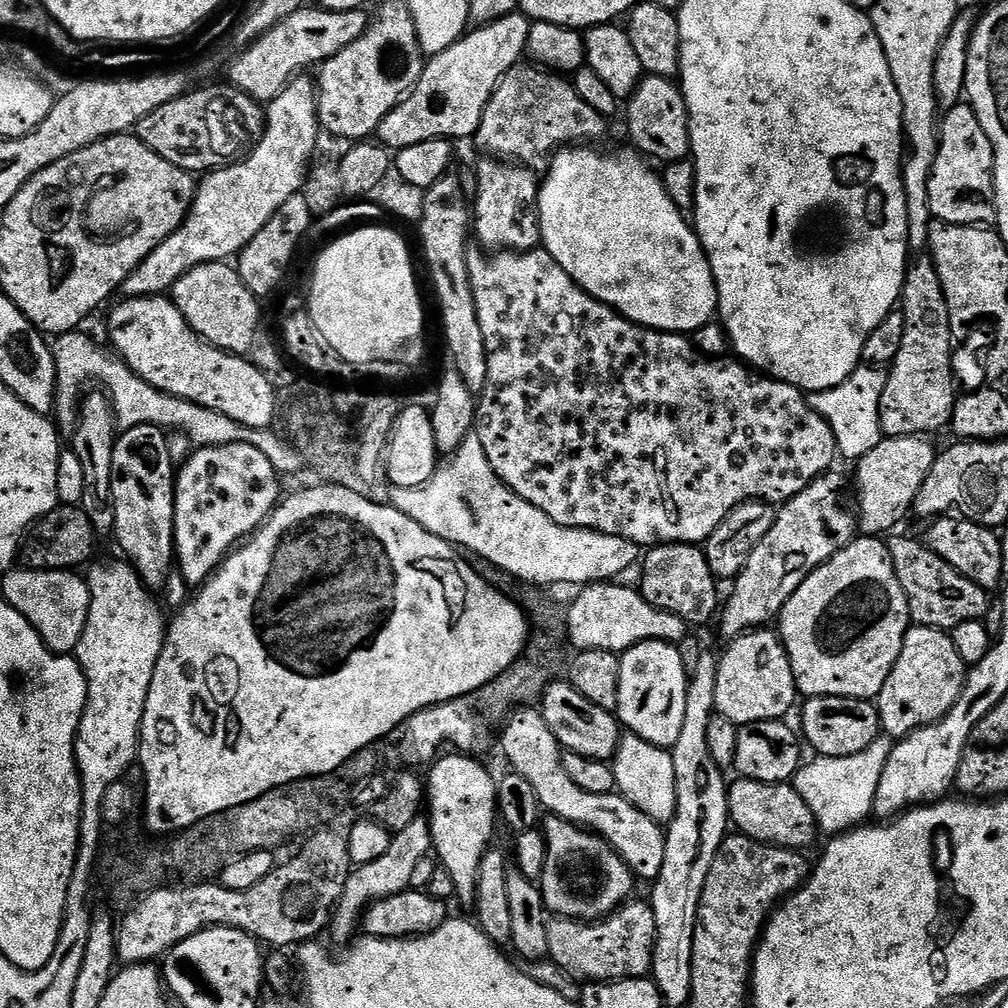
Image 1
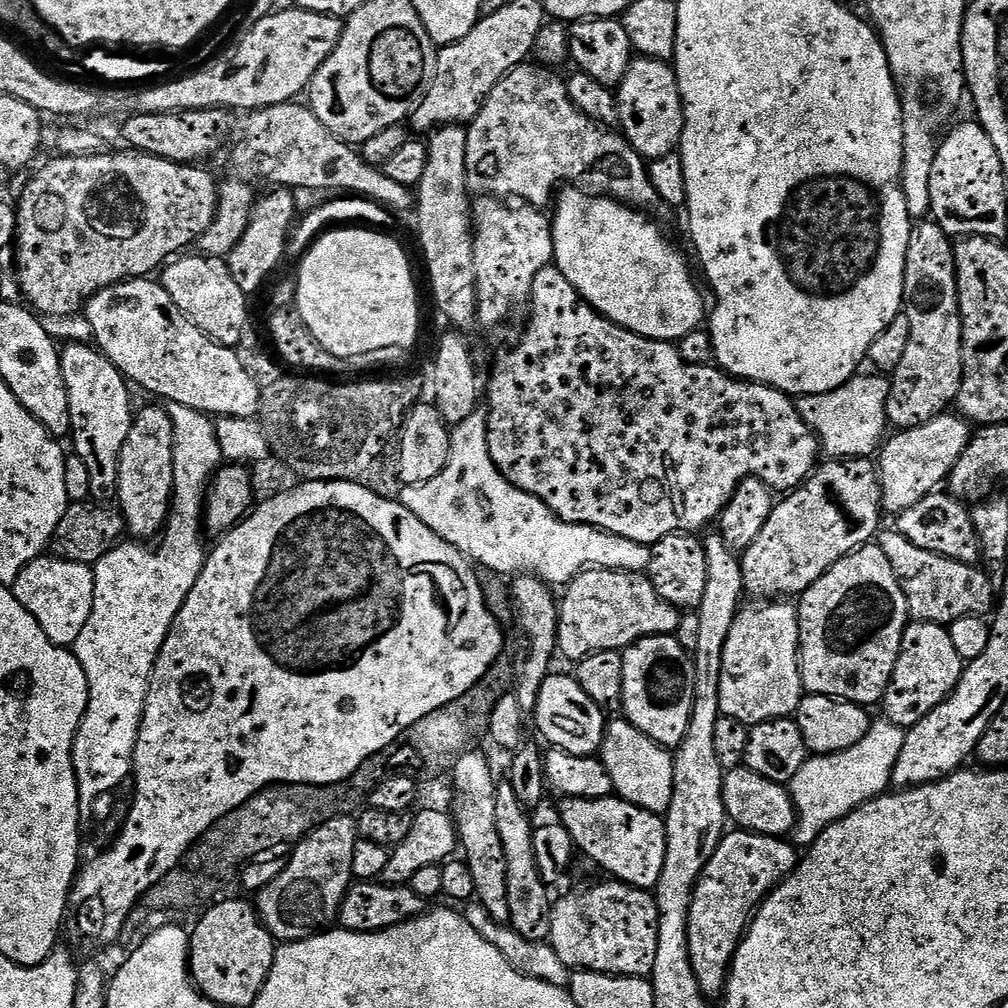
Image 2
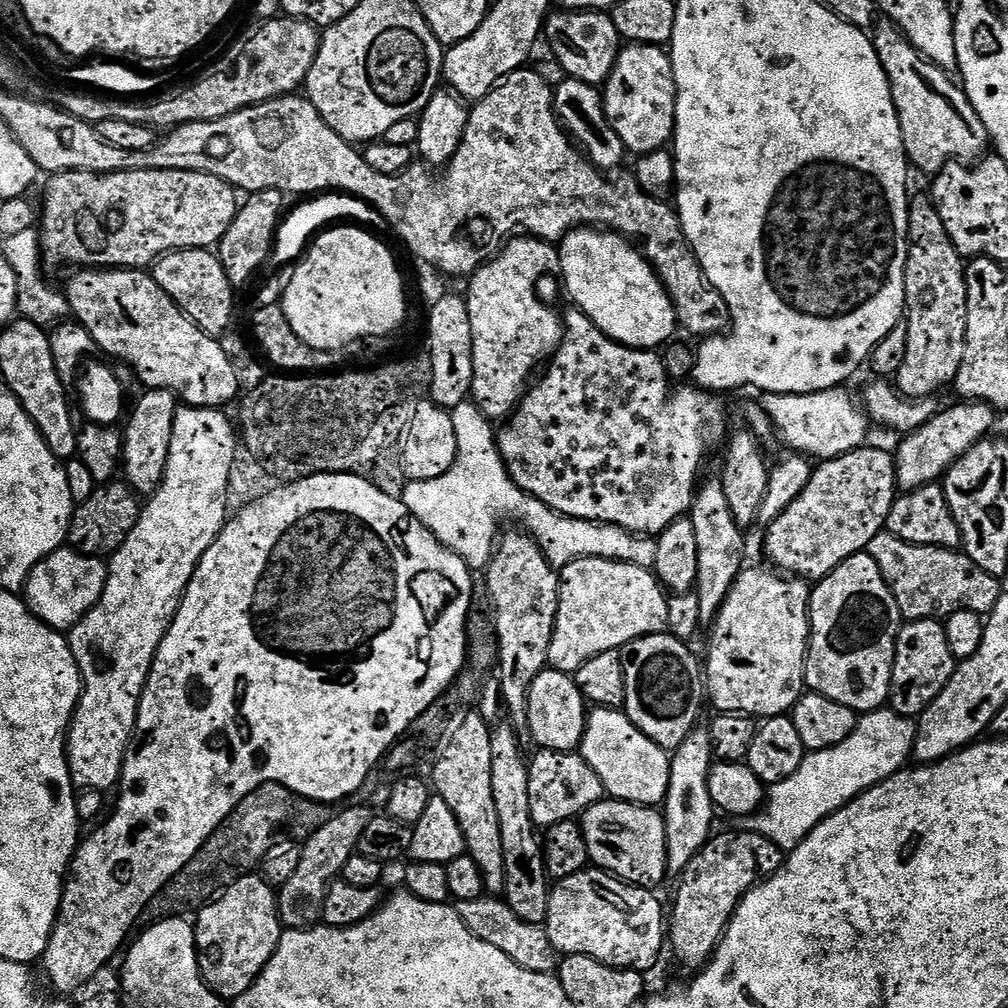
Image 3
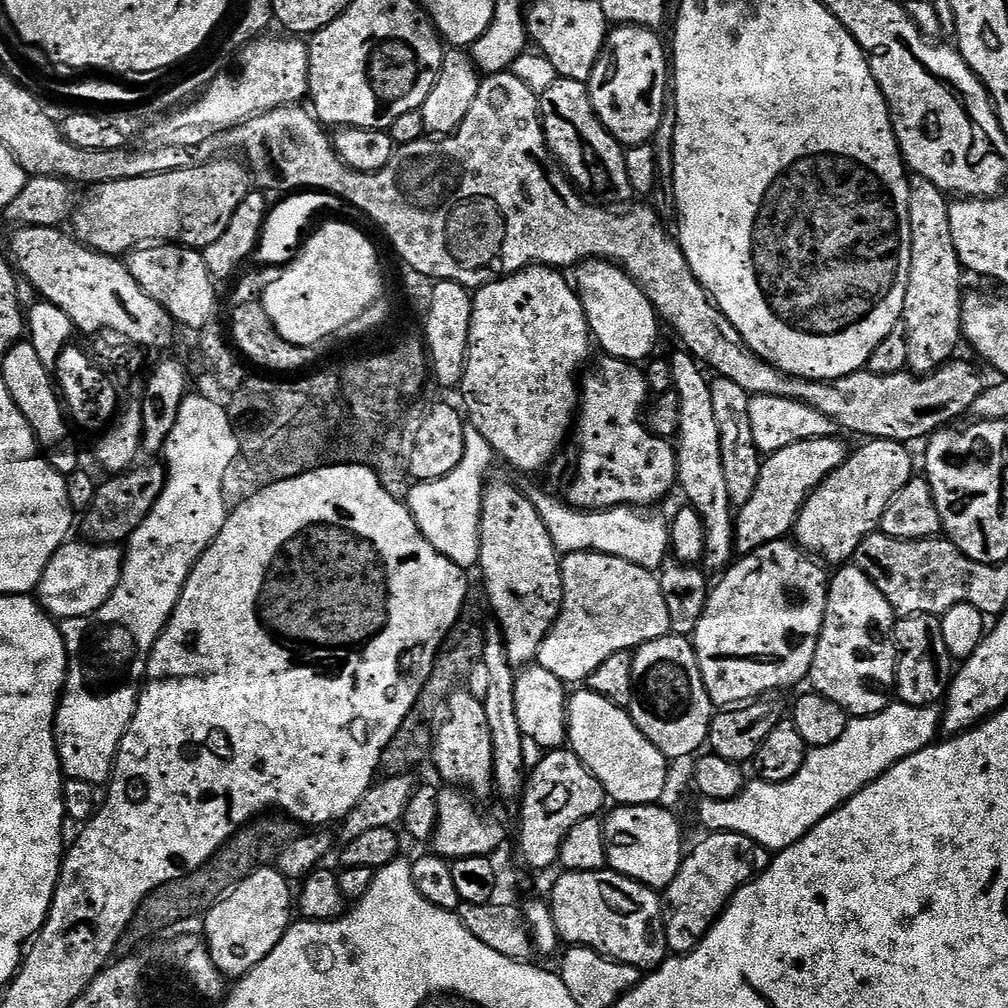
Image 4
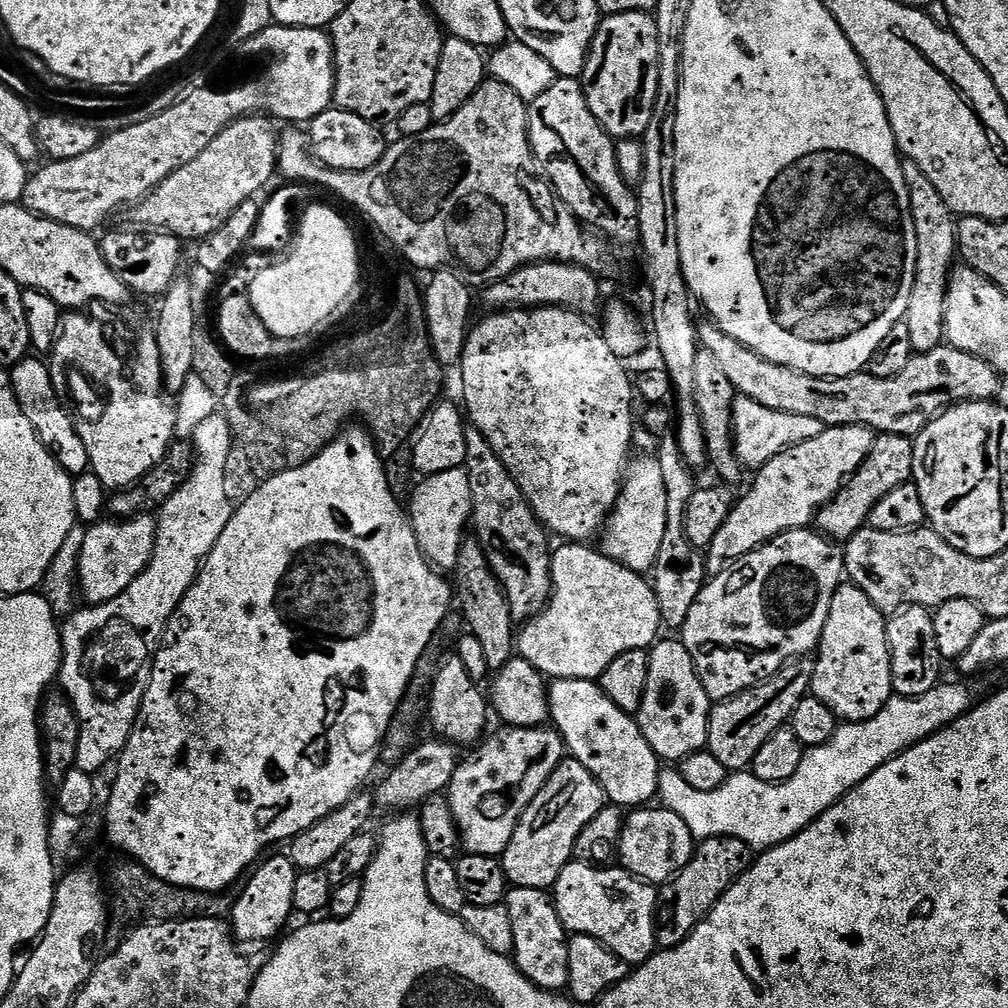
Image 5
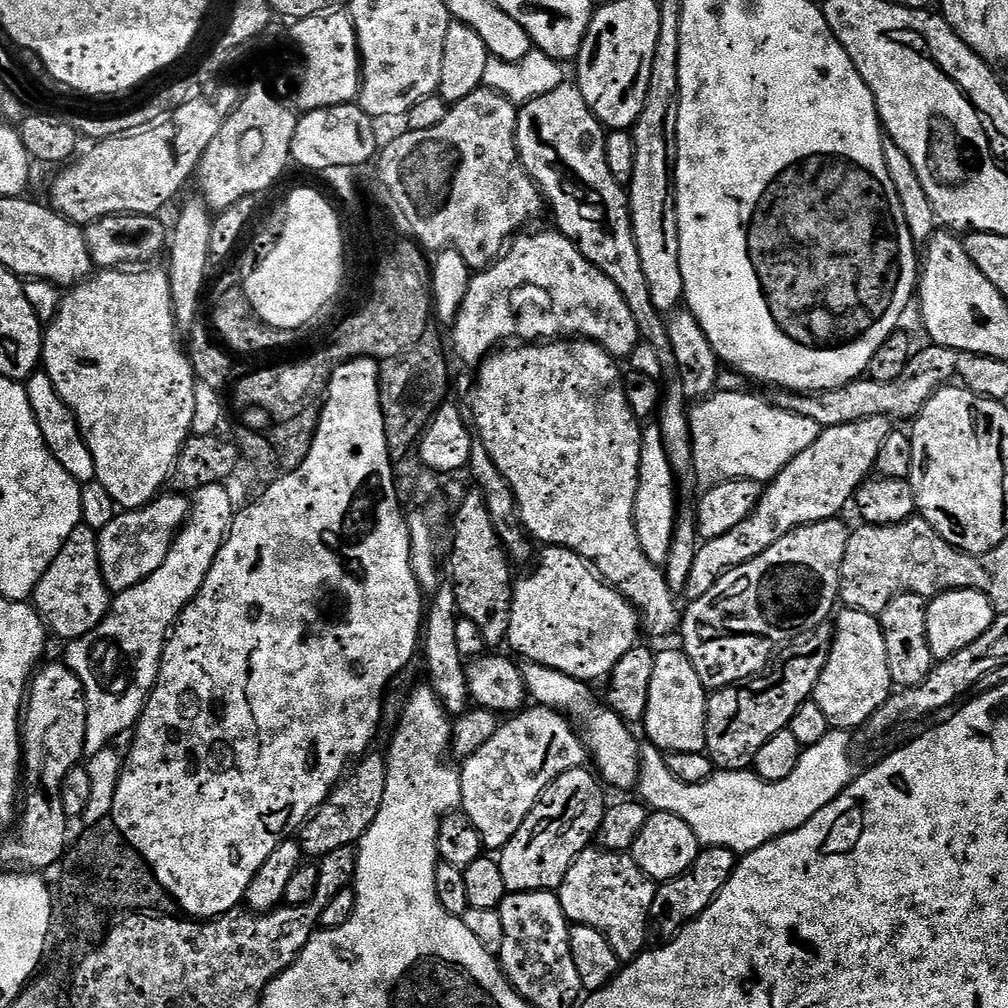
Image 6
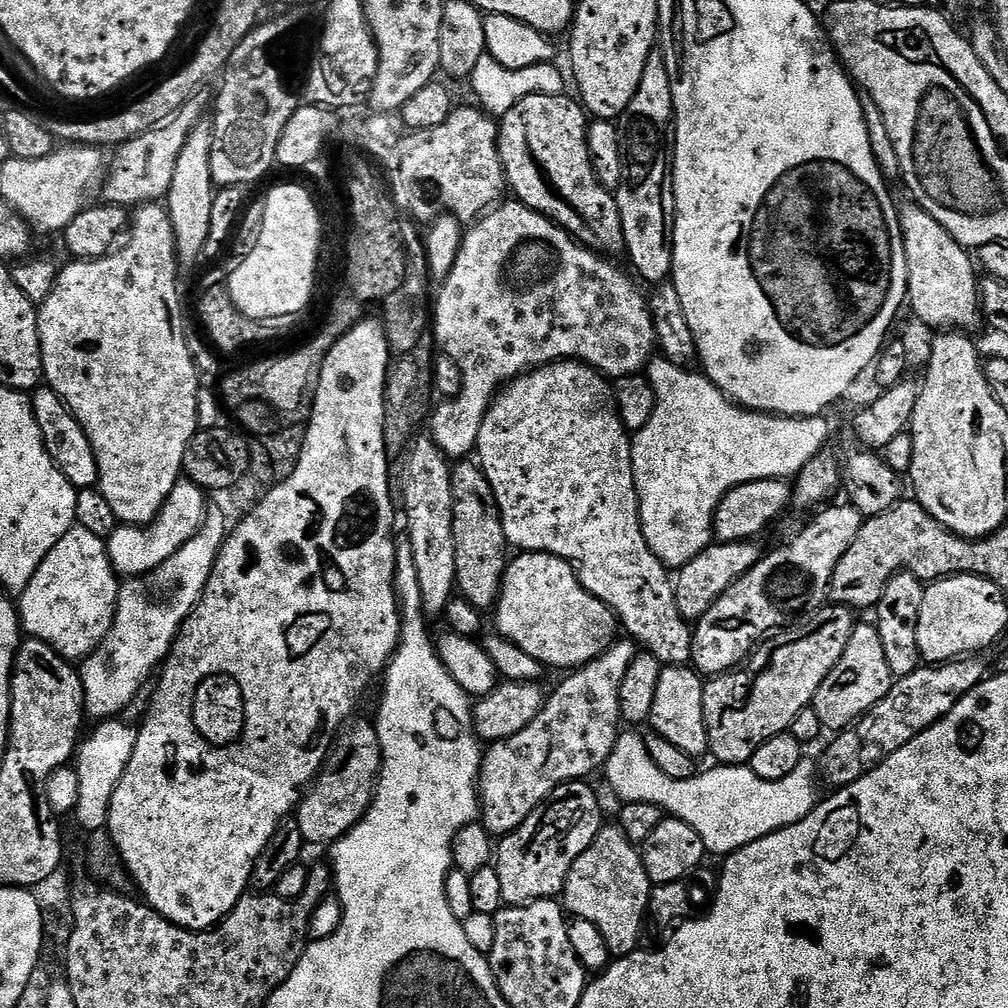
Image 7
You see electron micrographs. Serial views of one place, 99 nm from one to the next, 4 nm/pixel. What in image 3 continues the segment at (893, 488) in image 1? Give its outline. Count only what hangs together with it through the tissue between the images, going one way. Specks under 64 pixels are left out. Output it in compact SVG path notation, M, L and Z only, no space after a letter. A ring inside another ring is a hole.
M980 400L971 402L956 402L953 408L937 411L926 426L907 433L900 444L900 449L895 449L896 482L901 489L911 490L921 488L927 484L935 484L943 477L944 473L956 461L967 454L979 440L985 439L988 432L996 424L998 413L996 409Z

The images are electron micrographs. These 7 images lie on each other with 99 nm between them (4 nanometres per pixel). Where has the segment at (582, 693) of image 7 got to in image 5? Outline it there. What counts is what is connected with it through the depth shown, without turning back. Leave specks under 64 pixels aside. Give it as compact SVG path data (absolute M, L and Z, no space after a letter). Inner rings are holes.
M508 726L503 730L505 732L496 732L492 737L489 735L472 750L477 752L469 756L467 753L461 759L446 789L463 851L470 855L503 857L506 846L510 846L510 838L514 838L520 816L530 802L534 802L538 790L546 786L550 774L554 774L556 767L566 759L564 740L555 727Z

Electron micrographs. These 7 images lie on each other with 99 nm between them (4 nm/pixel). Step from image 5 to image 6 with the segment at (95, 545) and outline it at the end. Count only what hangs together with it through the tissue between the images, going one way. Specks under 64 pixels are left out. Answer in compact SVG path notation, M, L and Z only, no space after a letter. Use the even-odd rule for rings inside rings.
M161 494L144 508L121 511L110 522L110 526L99 532L98 558L109 593L125 592L130 586L154 574L154 570L158 570L158 566L166 562L170 546L176 541L176 535L188 518L189 507L187 495Z

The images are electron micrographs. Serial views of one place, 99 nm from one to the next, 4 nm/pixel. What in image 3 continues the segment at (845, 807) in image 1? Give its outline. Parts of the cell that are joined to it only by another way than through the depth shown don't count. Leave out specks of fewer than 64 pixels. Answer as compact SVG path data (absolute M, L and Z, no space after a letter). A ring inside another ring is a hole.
M888 706L878 708L874 712L863 713L856 721L856 728L845 741L832 748L809 751L805 755L802 766L798 766L793 776L771 785L764 807L756 815L747 817L747 831L757 832L770 838L770 842L774 842L782 849L797 848L824 819L832 816L839 808L845 808L855 796L861 796L871 790L875 784L881 784L895 772L901 771L913 759L912 747L916 741L916 726L915 719L899 716Z

